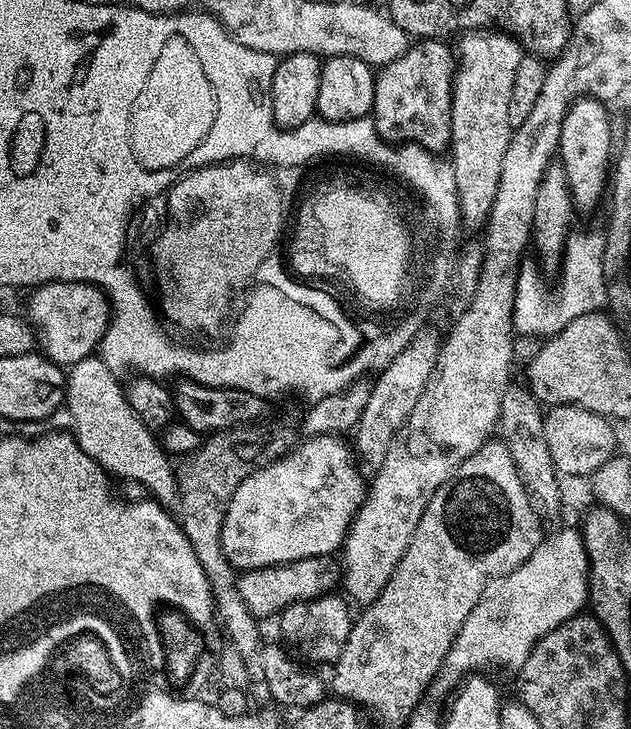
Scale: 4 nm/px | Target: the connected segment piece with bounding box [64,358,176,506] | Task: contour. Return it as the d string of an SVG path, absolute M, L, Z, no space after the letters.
M89 358L79 360L71 365L66 372L66 383L64 386L64 404L70 410L73 422L70 427L71 435L76 441L76 445L84 451L94 462L98 462L100 467L108 473L109 477L120 480L129 480L132 484L141 484L154 499L160 504L175 505L176 502L176 474L174 464L169 453L165 452L161 443L154 437L153 429L146 427L142 418L130 410L125 389L122 384L116 381L117 373L112 371L106 361L102 358Z

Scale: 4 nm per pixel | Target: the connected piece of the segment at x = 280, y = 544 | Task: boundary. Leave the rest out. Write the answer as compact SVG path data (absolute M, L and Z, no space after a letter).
M339 435L310 436L301 444L284 453L281 459L259 468L234 490L224 513L224 525L220 531L220 549L226 554L232 567L237 570L273 568L306 558L328 558L344 541L344 533L366 495L366 480L352 472L348 465L350 448L343 444Z

